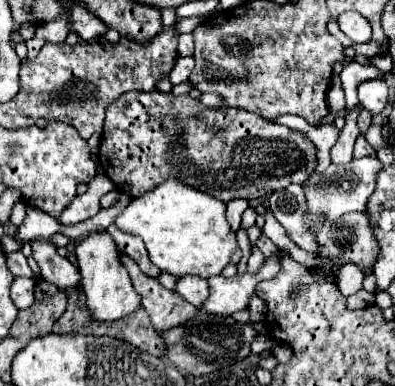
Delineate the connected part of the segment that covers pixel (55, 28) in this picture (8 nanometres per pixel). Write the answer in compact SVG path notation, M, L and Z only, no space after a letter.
M56 19L56 23L48 23L44 27L38 27L34 39L28 41L28 57L26 57L26 61L34 61L36 53L40 51L40 47L44 43L62 43L66 35L68 35L68 27L64 27L64 23L60 23L60 19Z

